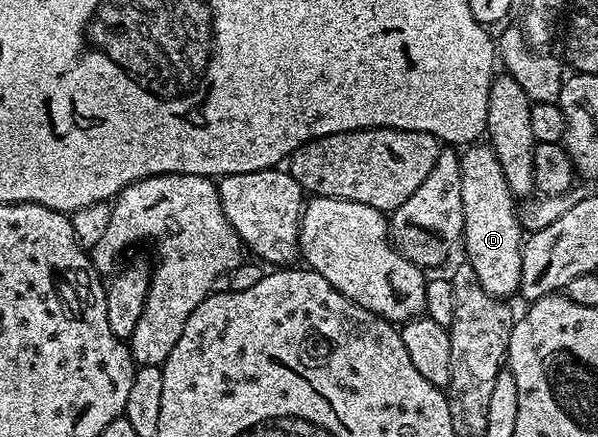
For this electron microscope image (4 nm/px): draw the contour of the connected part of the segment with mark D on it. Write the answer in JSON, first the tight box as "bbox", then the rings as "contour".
{"bbox":[460,145,524,300],"contour":[[[482,145],[467,146],[466,155],[464,151],[461,156],[460,197],[464,205],[464,225],[460,243],[463,248],[466,246],[465,262],[476,269],[476,279],[480,285],[484,285],[492,297],[509,300],[510,295],[518,295],[524,227],[520,222],[519,208],[514,208],[516,197],[504,177],[504,169],[500,169],[494,148],[478,146]]]}

